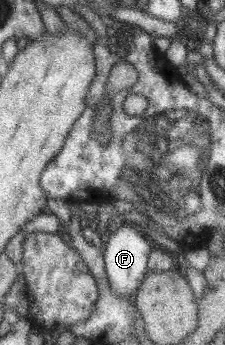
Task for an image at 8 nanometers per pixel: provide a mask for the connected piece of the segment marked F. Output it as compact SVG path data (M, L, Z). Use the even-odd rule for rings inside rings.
M134 223L117 226L116 231L109 233L108 242L102 247L102 252L107 283L112 294L118 298L135 294L147 272L146 263L150 251L148 240Z

